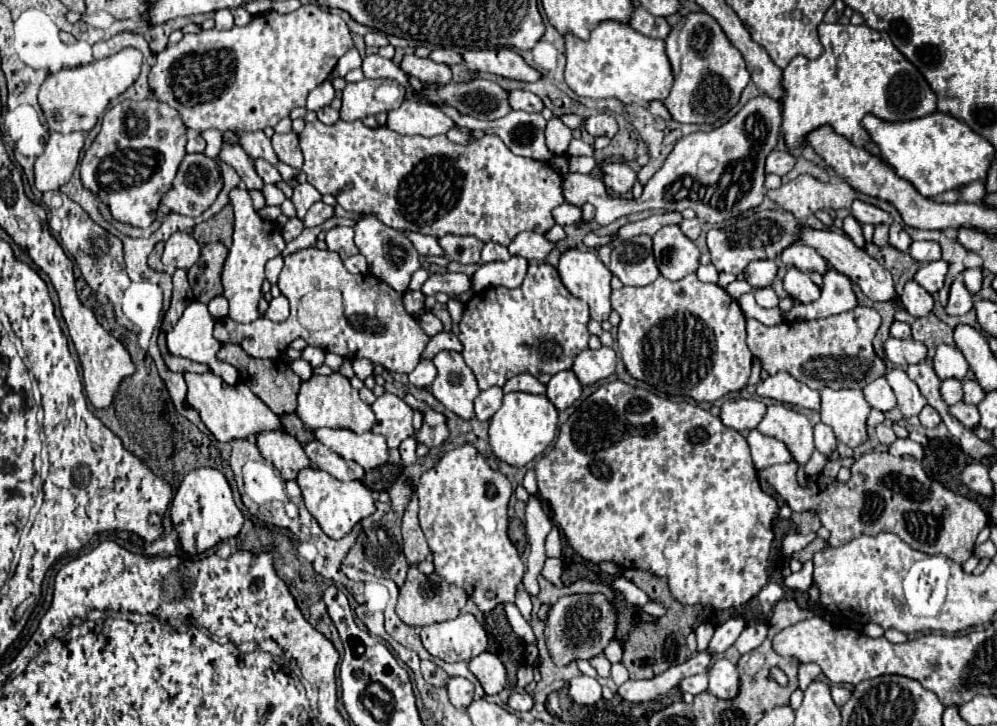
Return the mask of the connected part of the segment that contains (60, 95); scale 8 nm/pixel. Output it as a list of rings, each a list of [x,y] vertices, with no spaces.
[[[121,50],[115,56],[95,60],[81,68],[59,70],[57,74],[49,74],[39,90],[39,106],[45,114],[49,130],[71,134],[71,132],[87,132],[97,124],[97,118],[103,114],[107,104],[123,94],[141,72],[143,56],[139,50]]]

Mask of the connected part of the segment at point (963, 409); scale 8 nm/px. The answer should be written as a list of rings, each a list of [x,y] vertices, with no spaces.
[[[957,402],[953,406],[949,406],[951,414],[967,428],[975,428],[979,424],[979,412],[973,404],[965,404],[965,402]]]

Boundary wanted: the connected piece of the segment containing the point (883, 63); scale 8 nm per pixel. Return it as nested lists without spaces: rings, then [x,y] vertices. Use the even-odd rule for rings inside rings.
[[[819,24],[819,36],[825,52],[817,60],[807,58],[793,58],[789,66],[783,70],[783,122],[781,132],[785,146],[789,150],[799,148],[807,142],[807,134],[821,128],[831,126],[835,134],[841,134],[847,138],[853,146],[861,146],[873,156],[879,156],[877,144],[871,140],[869,132],[863,128],[861,120],[867,114],[873,114],[887,122],[903,122],[909,118],[923,118],[927,114],[935,112],[935,94],[931,92],[925,78],[919,74],[919,70],[893,46],[887,32],[871,30],[867,24],[853,26],[853,24]]]

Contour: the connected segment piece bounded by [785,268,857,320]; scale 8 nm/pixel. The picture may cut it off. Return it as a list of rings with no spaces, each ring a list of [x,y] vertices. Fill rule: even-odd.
[[[827,270],[823,274],[823,294],[819,300],[811,304],[795,304],[793,310],[785,316],[787,320],[811,320],[811,318],[825,318],[831,314],[841,314],[853,310],[857,306],[857,296],[853,292],[853,282],[837,272]]]

